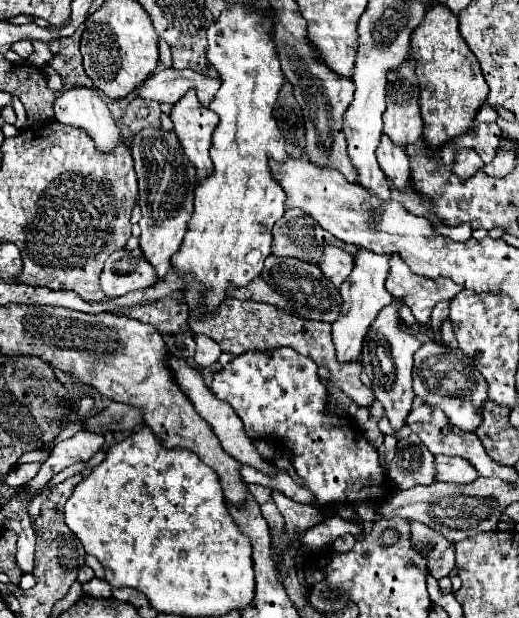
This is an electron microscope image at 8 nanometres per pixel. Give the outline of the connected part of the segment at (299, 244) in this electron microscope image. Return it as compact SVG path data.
M286 209L282 219L278 219L278 223L274 225L274 255L298 257L302 261L314 263L314 259L318 259L318 251L322 251L322 243L334 243L336 247L342 247L352 255L356 255L356 251L360 249L338 243L338 239L330 237L328 231L322 231L318 223L306 219L306 215L302 215L302 211L298 209Z

